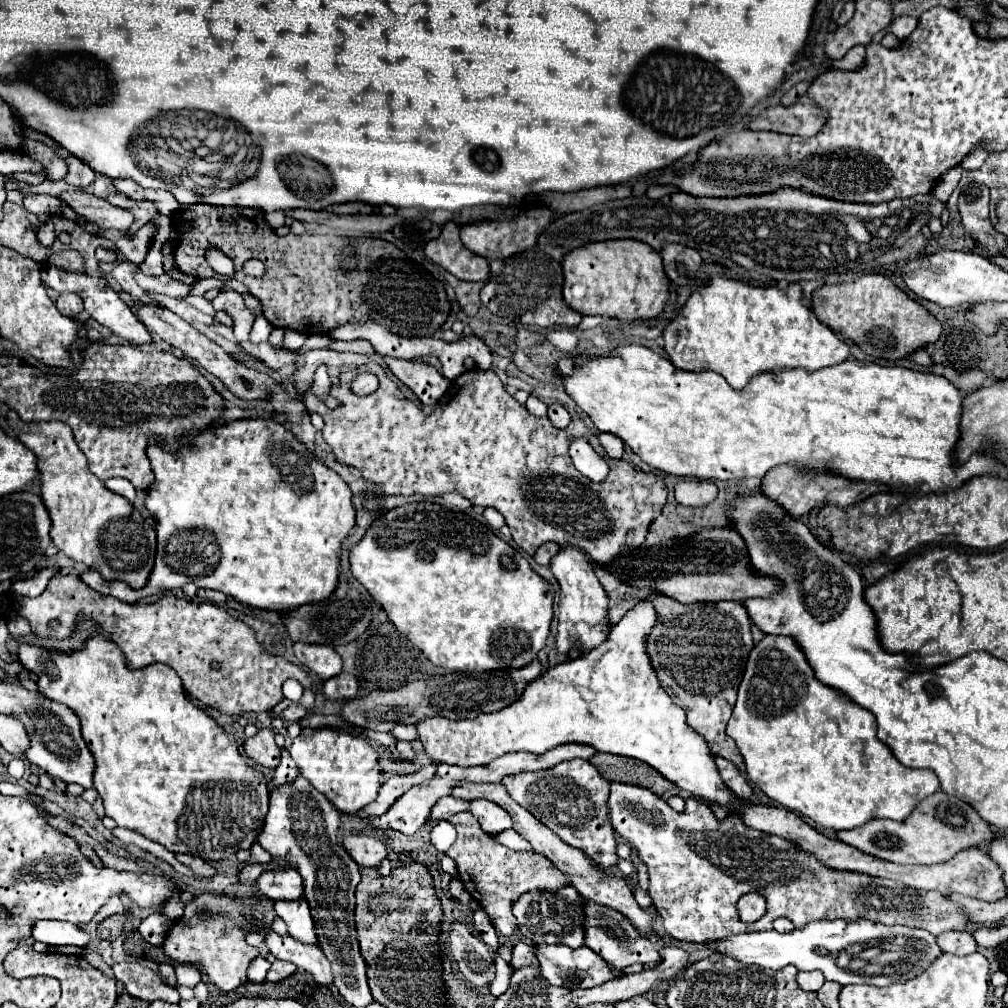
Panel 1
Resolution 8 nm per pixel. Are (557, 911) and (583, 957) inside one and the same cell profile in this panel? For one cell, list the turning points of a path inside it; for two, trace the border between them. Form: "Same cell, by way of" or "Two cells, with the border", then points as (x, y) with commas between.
Two cells, with the border (536, 944), (539, 943), (539, 941), (542, 941), (544, 944), (549, 945), (566, 944), (566, 946), (569, 946), (573, 949), (578, 949), (585, 945)

